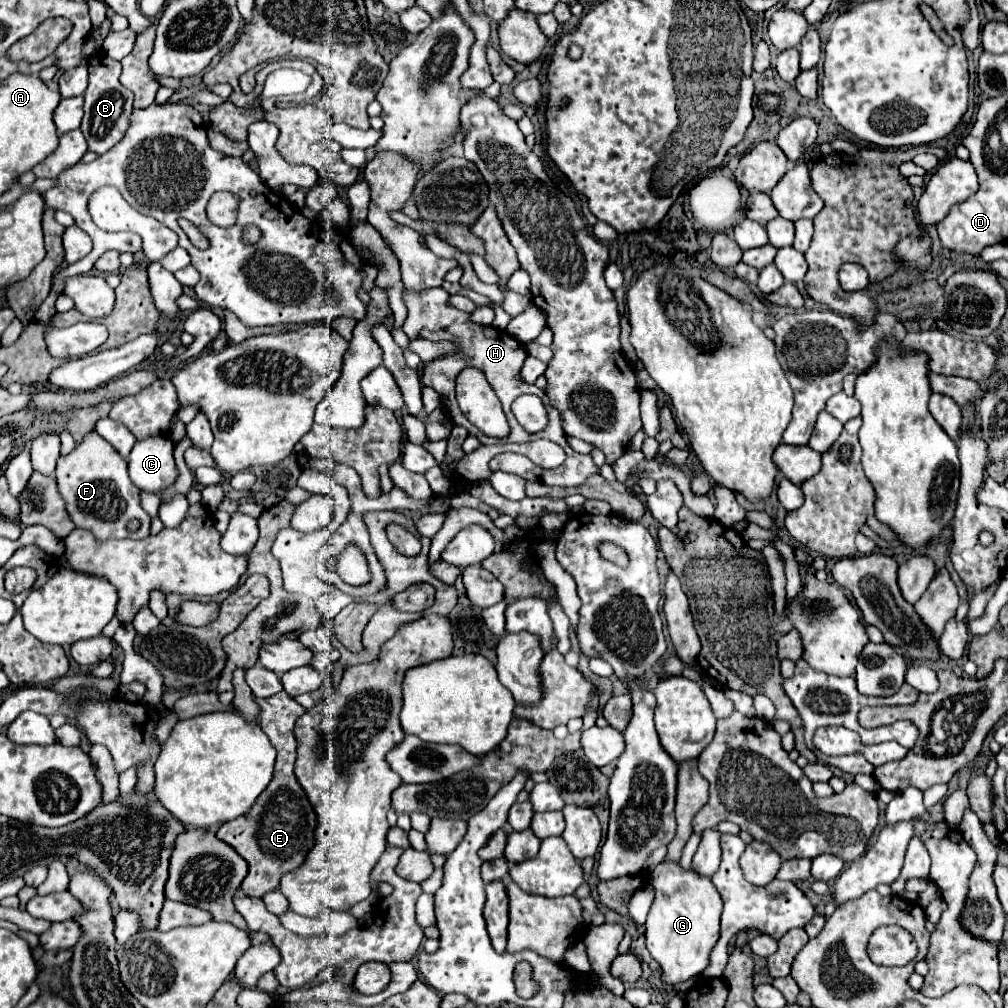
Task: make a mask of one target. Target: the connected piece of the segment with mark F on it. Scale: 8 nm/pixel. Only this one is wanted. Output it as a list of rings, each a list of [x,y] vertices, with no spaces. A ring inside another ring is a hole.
[[[88,432],[90,436],[84,436],[84,440],[66,456],[58,458],[56,466],[56,480],[58,480],[58,490],[62,498],[66,500],[66,510],[72,516],[76,528],[86,528],[90,530],[98,540],[112,540],[112,538],[146,538],[150,534],[150,516],[142,510],[140,506],[140,496],[138,488],[130,482],[128,478],[128,464],[126,460],[96,432]],[[138,520],[140,528],[130,532],[128,522]]]

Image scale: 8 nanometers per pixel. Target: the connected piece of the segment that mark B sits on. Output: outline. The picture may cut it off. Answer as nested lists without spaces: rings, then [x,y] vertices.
[[[102,50],[92,52],[86,60],[86,66],[88,66],[90,82],[84,92],[84,118],[82,118],[80,130],[84,132],[84,138],[88,140],[88,150],[102,156],[112,146],[116,146],[118,140],[124,138],[124,132],[128,130],[128,120],[132,114],[134,94],[128,88],[124,88],[118,80],[122,70],[120,62],[108,58]]]

